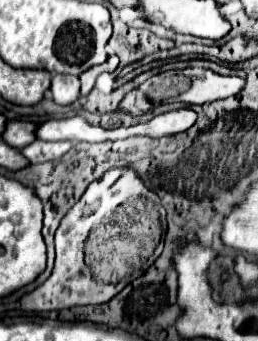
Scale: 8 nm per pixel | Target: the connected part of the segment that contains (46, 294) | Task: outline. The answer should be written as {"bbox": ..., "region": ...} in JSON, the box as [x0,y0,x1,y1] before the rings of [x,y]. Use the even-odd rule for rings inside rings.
{"bbox":[17,168,157,312],"region":[[[113,168],[103,174],[101,180],[93,182],[87,192],[81,196],[81,200],[65,214],[61,220],[57,234],[55,234],[55,268],[53,274],[31,294],[25,294],[17,304],[19,310],[27,312],[45,312],[45,310],[63,310],[63,308],[73,308],[73,306],[85,306],[85,304],[105,304],[109,302],[115,294],[119,294],[125,284],[97,284],[93,280],[93,274],[85,266],[85,240],[89,240],[89,232],[101,224],[101,220],[109,220],[117,208],[125,208],[125,200],[137,200],[137,196],[145,196],[145,200],[153,200],[157,204],[157,194],[145,188],[143,180],[133,172],[125,168]],[[83,274],[87,274],[87,286],[83,280]],[[81,290],[87,290],[87,294],[81,294]]]}

